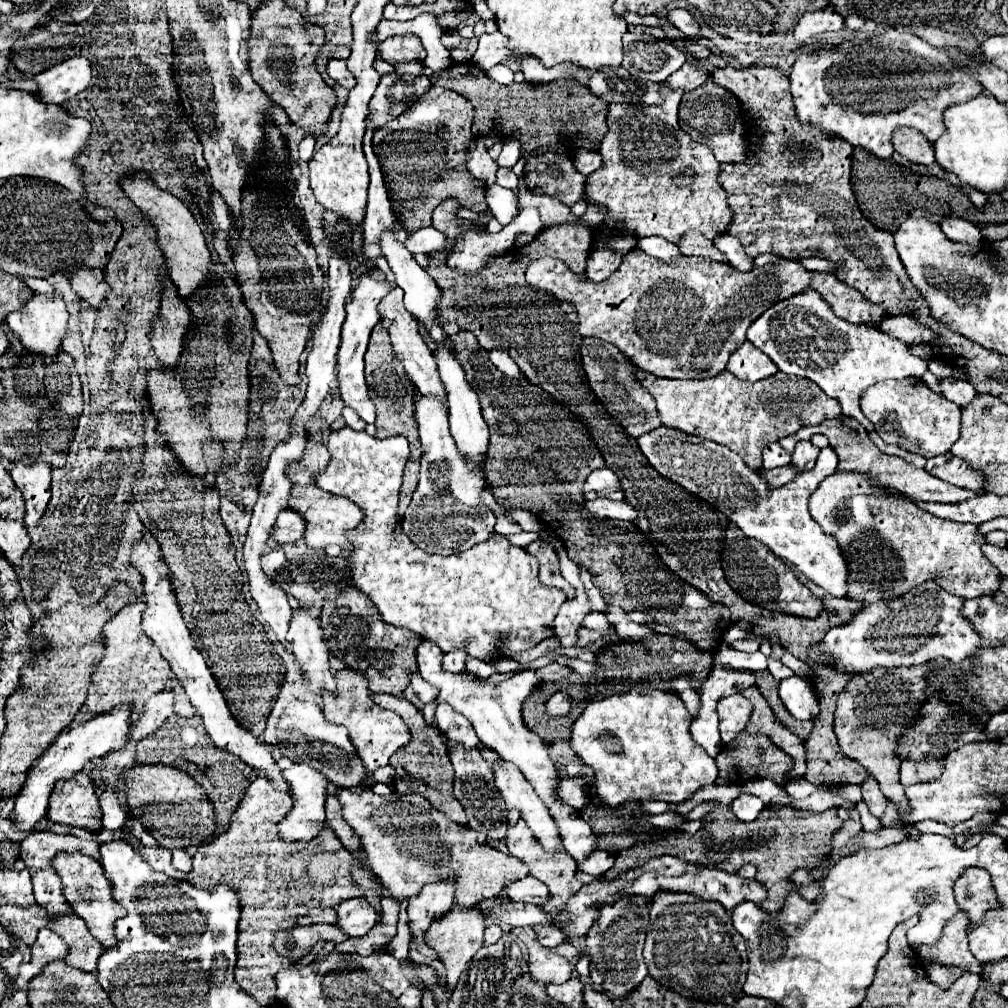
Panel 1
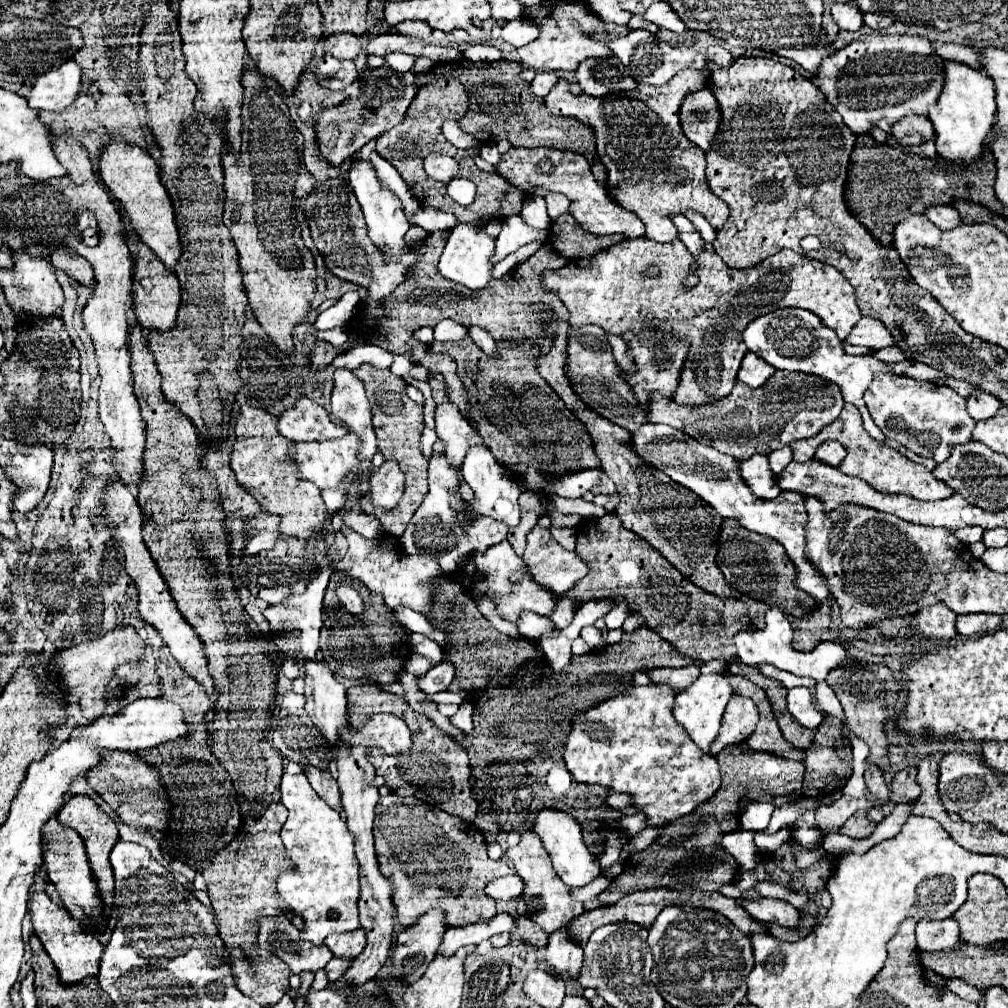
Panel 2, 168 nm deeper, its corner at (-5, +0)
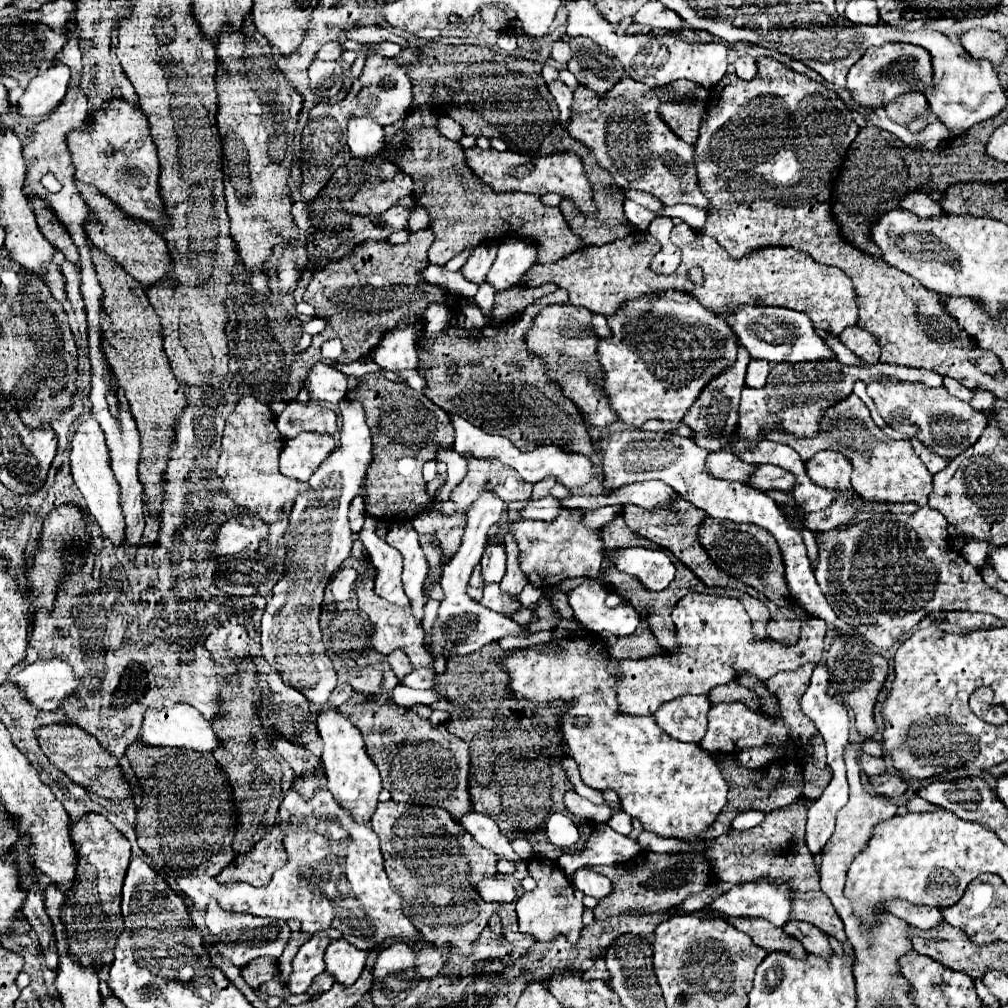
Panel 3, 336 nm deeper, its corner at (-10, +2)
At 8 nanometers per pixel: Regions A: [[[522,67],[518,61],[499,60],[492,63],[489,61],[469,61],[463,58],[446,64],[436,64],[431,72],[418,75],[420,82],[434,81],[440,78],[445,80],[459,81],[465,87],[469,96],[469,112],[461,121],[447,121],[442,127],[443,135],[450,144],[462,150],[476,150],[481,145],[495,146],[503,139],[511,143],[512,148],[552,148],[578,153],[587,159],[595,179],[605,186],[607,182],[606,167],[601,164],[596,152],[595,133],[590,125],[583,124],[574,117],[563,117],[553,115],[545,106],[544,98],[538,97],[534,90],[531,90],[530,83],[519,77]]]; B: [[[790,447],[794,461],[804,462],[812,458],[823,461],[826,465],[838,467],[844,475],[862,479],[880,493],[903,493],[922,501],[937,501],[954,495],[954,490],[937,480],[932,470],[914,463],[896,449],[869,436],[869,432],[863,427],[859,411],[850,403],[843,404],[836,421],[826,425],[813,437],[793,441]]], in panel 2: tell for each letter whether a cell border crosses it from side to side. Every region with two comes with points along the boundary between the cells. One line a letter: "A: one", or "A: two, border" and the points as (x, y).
A: two, border (458, 122), (457, 124), (462, 130), (472, 134), (481, 144)
B: two, border (814, 457), (814, 452), (825, 440), (836, 440), (845, 451), (845, 456), (839, 466)

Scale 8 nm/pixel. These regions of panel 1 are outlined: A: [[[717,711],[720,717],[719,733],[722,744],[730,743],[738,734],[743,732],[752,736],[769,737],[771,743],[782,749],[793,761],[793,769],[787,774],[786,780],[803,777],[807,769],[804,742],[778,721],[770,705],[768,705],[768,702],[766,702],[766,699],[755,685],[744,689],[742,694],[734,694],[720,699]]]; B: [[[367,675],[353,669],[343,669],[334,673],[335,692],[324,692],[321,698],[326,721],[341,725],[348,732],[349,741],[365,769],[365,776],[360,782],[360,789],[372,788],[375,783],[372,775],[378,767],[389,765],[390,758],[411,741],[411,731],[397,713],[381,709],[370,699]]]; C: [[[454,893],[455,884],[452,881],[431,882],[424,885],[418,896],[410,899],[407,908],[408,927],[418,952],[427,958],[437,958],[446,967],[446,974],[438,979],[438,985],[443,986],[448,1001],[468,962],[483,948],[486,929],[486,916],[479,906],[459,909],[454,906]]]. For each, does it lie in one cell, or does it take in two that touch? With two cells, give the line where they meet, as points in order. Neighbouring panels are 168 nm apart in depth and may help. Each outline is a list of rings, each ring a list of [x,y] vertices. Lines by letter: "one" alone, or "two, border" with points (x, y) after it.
A: two, border (741, 694), (752, 705), (749, 720), (744, 727), (745, 731)
B: one
C: two, border (453, 905), (440, 919), (435, 919), (424, 934), (426, 943), (433, 950), (436, 957)

